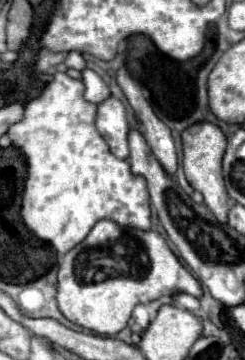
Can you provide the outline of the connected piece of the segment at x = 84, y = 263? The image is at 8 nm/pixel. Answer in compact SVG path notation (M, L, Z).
M101 219L77 247L63 255L57 277L61 313L71 323L99 335L117 335L125 329L137 303L149 303L175 293L201 297L199 281L179 263L157 231L121 229L121 225L109 219Z

